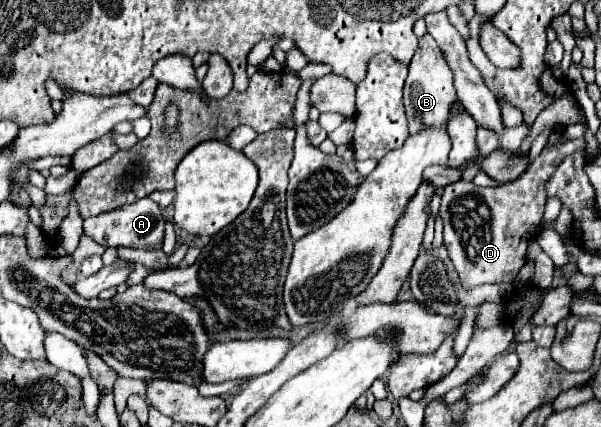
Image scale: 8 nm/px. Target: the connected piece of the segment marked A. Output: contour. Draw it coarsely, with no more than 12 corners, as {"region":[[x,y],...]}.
{"region":[[150,198],[90,216],[104,248],[162,248],[164,216]]}

